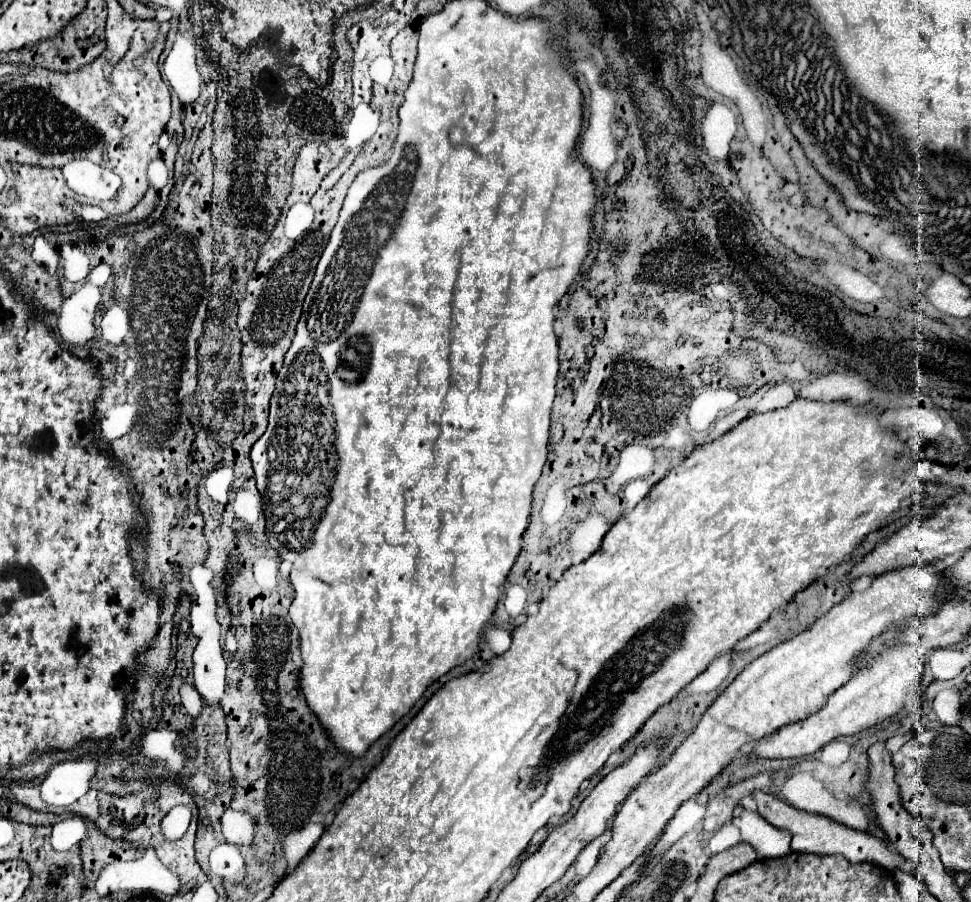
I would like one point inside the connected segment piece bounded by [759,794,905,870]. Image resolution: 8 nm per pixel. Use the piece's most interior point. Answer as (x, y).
(814, 833)

